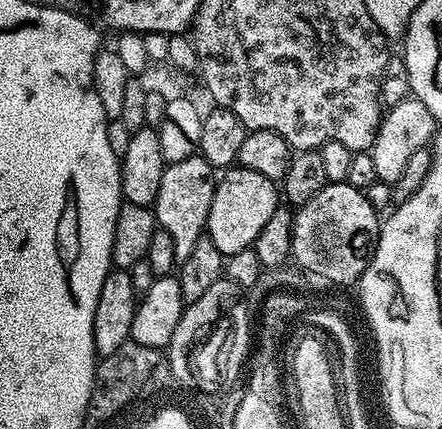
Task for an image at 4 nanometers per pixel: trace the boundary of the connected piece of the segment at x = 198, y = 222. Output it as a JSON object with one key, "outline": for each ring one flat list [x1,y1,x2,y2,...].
{"outline":[[198,155,181,159,181,163,173,163,164,168,161,175,161,187,157,191,153,208,158,228,169,231,169,236,173,238,176,262,181,263,189,259,189,251,193,251,197,239,205,236,209,207,213,203,216,184,216,170]]}

